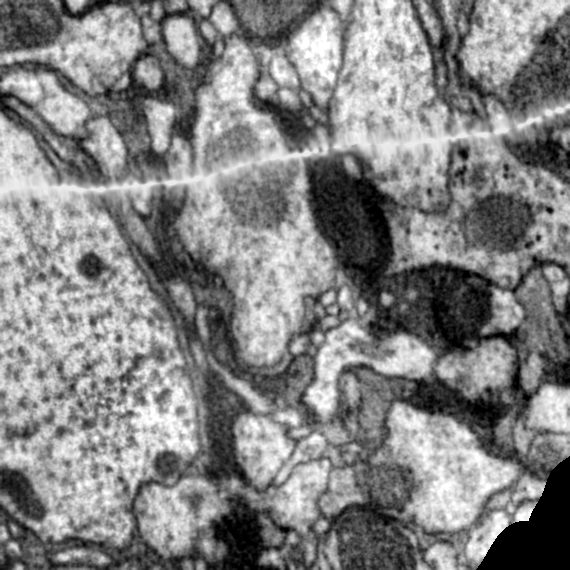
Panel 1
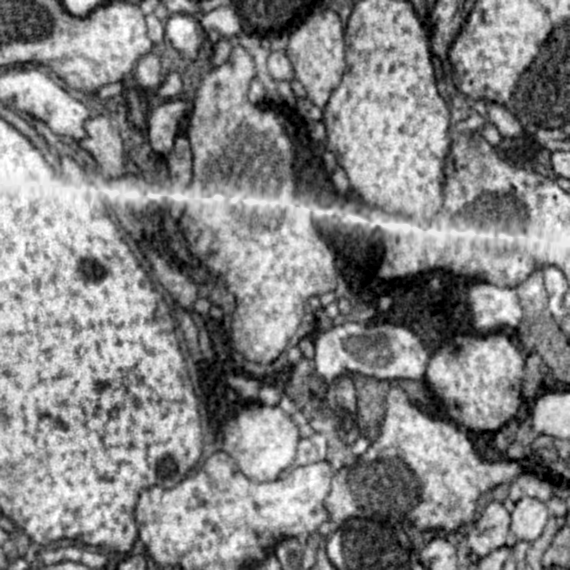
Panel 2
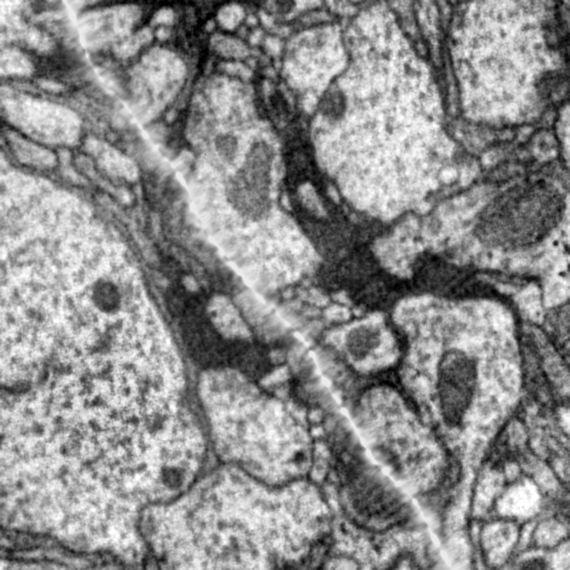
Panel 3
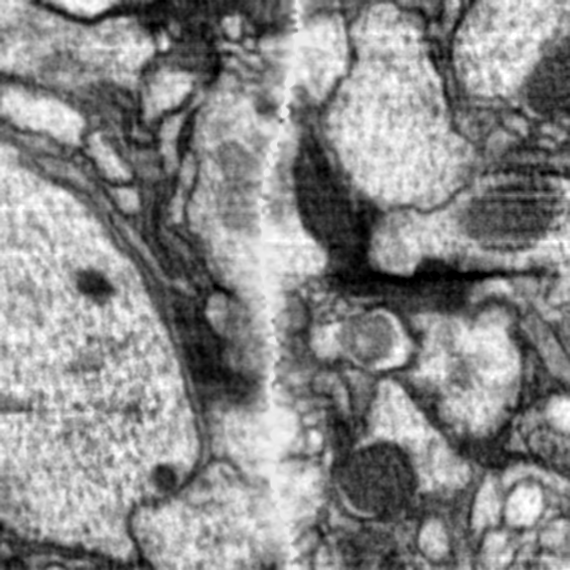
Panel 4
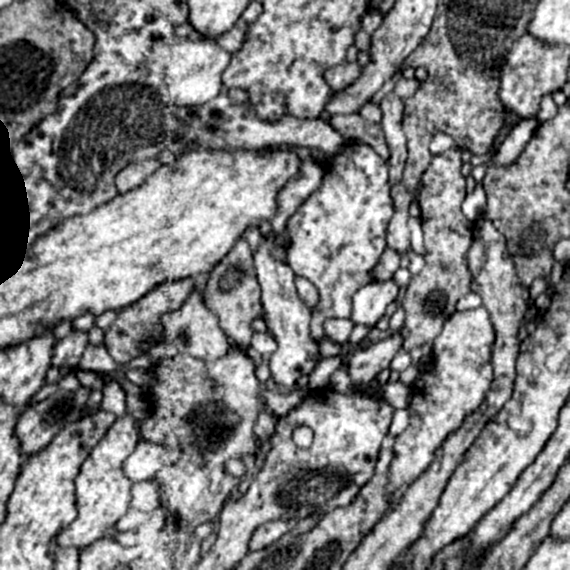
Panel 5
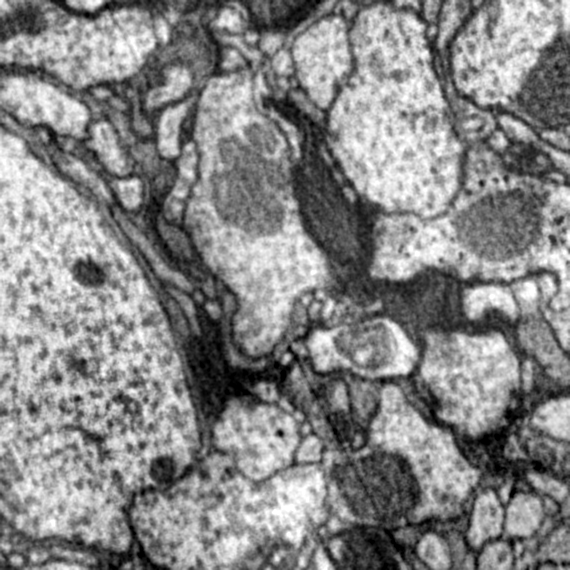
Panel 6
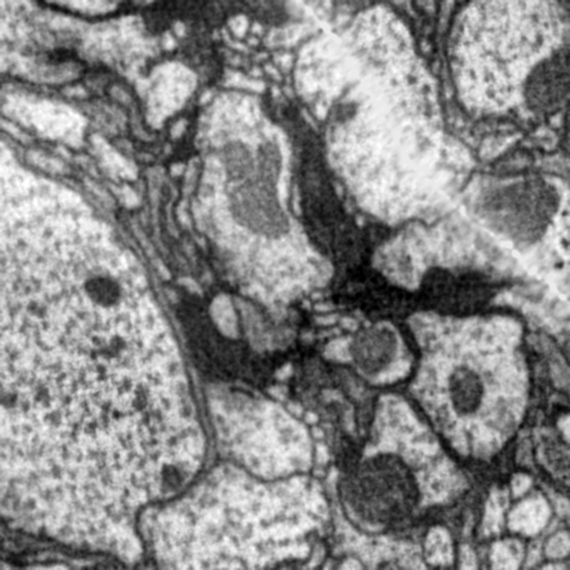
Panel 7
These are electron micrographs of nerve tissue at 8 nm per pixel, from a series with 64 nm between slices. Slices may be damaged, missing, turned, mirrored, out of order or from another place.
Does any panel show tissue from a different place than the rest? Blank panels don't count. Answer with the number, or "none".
5

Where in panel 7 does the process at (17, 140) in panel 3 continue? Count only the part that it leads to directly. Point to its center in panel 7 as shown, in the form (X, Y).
(41, 159)

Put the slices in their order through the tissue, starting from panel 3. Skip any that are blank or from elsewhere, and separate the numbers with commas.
3, 7, 4, 6, 2, 1

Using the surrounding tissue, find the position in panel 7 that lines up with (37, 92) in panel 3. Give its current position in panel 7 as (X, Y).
(38, 93)

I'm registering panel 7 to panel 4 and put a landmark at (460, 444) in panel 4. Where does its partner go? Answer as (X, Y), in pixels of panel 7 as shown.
(465, 457)

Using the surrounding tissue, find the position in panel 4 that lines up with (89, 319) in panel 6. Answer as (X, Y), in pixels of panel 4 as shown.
(89, 326)

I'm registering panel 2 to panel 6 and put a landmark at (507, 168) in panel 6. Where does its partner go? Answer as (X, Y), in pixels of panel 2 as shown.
(501, 168)

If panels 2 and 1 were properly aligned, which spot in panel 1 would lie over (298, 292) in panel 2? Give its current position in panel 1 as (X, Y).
(299, 291)

